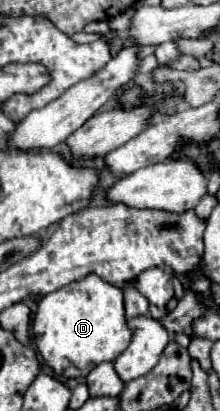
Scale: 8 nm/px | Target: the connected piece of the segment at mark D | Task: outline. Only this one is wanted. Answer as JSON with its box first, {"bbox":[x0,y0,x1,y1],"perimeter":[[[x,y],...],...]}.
{"bbox":[32,274,132,378],"perimeter":[[[96,274],[46,294],[38,302],[32,332],[44,362],[66,378],[84,378],[94,366],[114,362],[132,340],[132,330],[124,318],[122,290],[100,280]]]}

